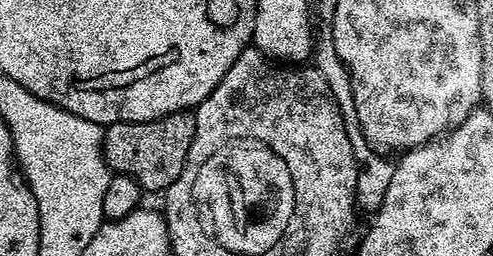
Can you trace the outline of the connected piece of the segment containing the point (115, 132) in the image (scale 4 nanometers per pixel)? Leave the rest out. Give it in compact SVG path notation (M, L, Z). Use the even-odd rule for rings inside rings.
M192 110L176 111L142 123L110 123L105 127L101 148L110 172L130 175L142 192L163 193L183 173L191 141L195 137L195 114Z

